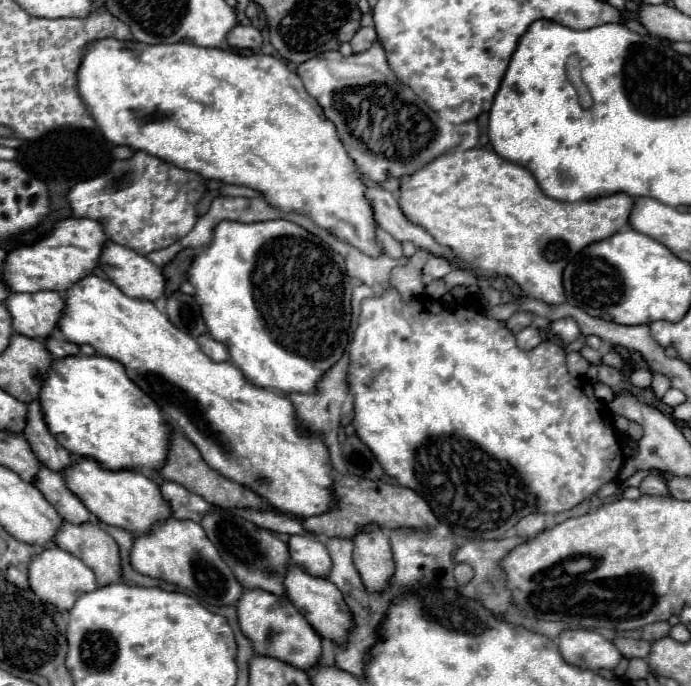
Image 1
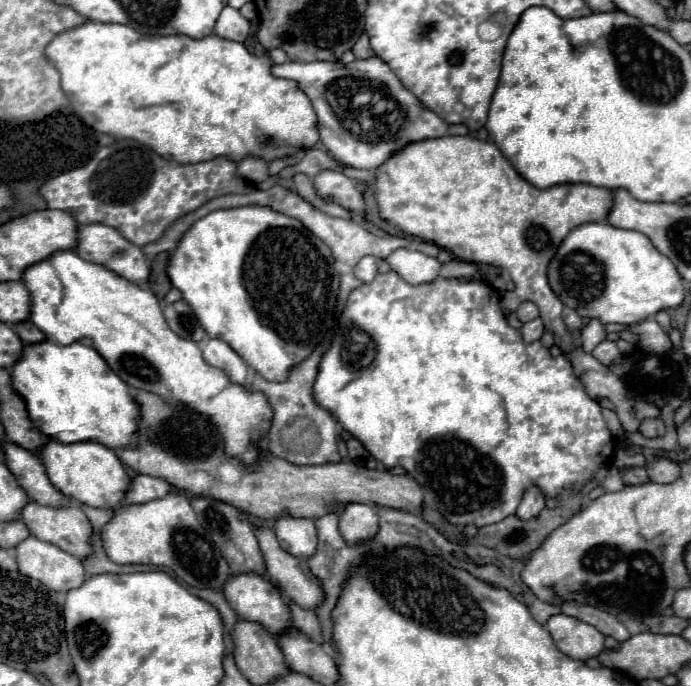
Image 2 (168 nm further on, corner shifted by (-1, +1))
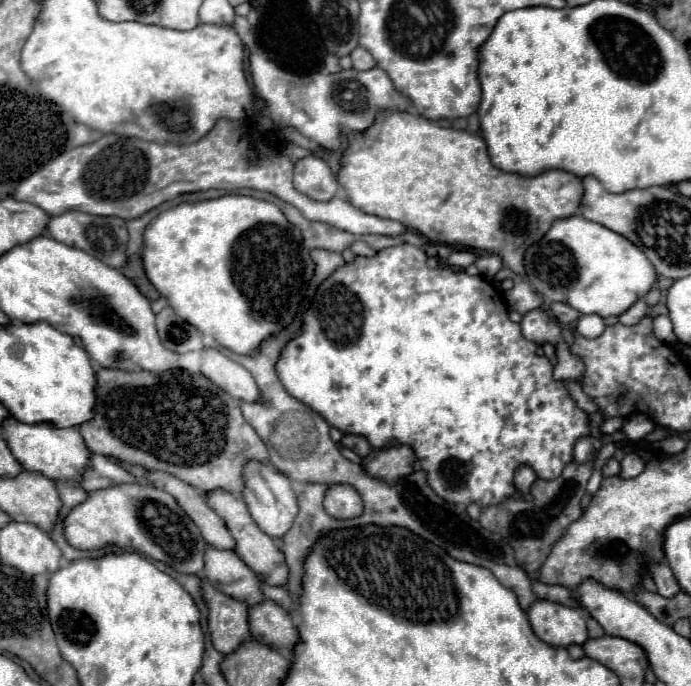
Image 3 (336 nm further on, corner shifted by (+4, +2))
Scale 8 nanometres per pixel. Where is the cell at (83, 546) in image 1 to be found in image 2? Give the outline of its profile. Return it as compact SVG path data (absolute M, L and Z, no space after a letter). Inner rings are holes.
M30 500L28 506L22 510L22 520L28 526L28 530L32 532L32 536L36 536L44 542L56 544L58 548L62 548L64 552L68 552L80 560L86 560L92 556L90 540L94 536L94 530L92 530L90 520L86 518L86 514L82 512L82 508L78 504L72 504L70 508L50 508L50 506L40 506L38 502Z

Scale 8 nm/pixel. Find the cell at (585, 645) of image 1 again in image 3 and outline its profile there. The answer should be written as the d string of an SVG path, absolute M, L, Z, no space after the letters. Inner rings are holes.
M537 599L529 611L527 611L527 617L529 617L529 623L535 631L535 635L549 643L549 645L555 645L555 647L567 647L567 645L583 645L583 641L587 641L587 623L585 619L581 617L581 613L575 609L575 607L567 607L567 605L561 605L561 603L553 603L553 601L545 601L545 599Z

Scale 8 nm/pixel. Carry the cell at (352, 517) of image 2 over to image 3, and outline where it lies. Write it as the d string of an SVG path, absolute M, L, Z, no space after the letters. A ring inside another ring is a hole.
M345 483L331 485L325 491L323 505L325 505L327 513L331 513L333 517L339 517L339 519L357 517L363 513L363 501L361 501L359 493L351 485L345 485Z

